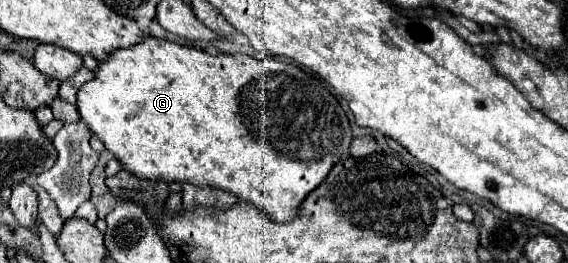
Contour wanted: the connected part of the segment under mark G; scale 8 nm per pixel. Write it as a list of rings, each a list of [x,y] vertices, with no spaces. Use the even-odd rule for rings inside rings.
[[[147,36],[145,42],[139,42],[131,48],[121,48],[115,50],[105,62],[99,64],[99,70],[95,72],[95,78],[87,84],[77,94],[77,108],[81,114],[81,120],[89,126],[89,130],[105,144],[105,148],[121,162],[123,168],[131,170],[139,178],[147,180],[163,180],[163,182],[179,182],[179,184],[193,184],[193,186],[211,186],[219,190],[227,190],[235,194],[239,200],[251,202],[259,208],[263,208],[275,222],[291,222],[307,198],[311,190],[315,190],[331,172],[331,168],[349,154],[349,144],[353,140],[351,136],[351,126],[349,120],[337,102],[335,94],[329,90],[329,86],[323,82],[323,92],[321,92],[321,80],[319,76],[301,66],[295,66],[291,62],[281,62],[275,58],[251,58],[245,54],[217,54],[211,56],[203,50],[181,46],[169,40],[153,38]]]

